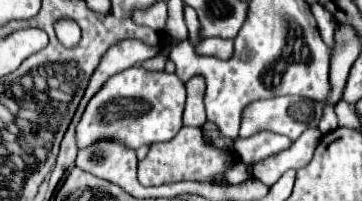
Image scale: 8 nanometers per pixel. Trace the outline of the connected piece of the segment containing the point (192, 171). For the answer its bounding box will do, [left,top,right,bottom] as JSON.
[138,127,238,185]

